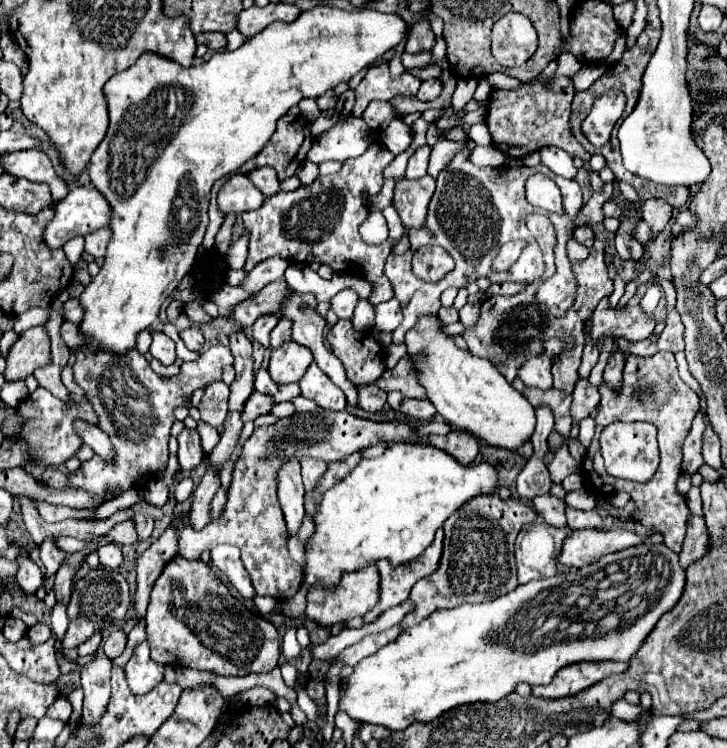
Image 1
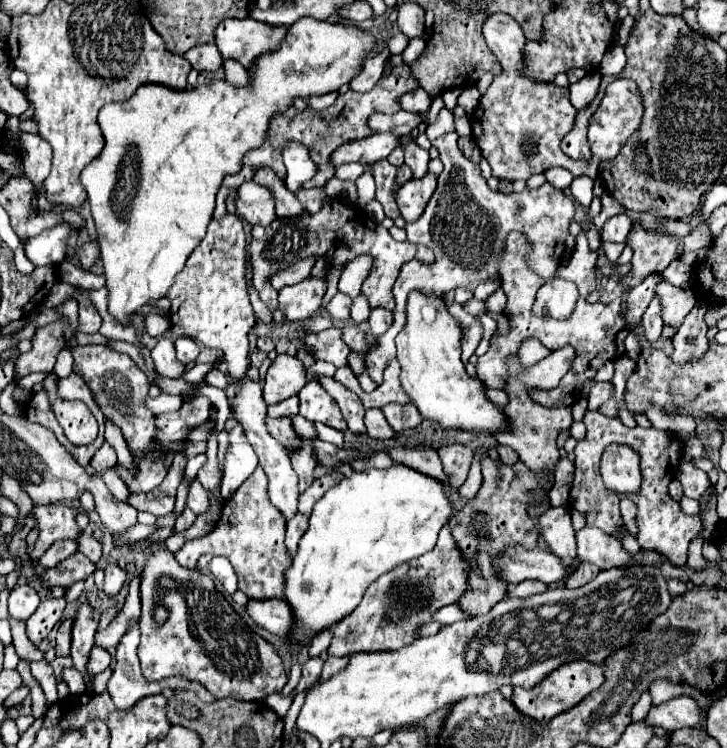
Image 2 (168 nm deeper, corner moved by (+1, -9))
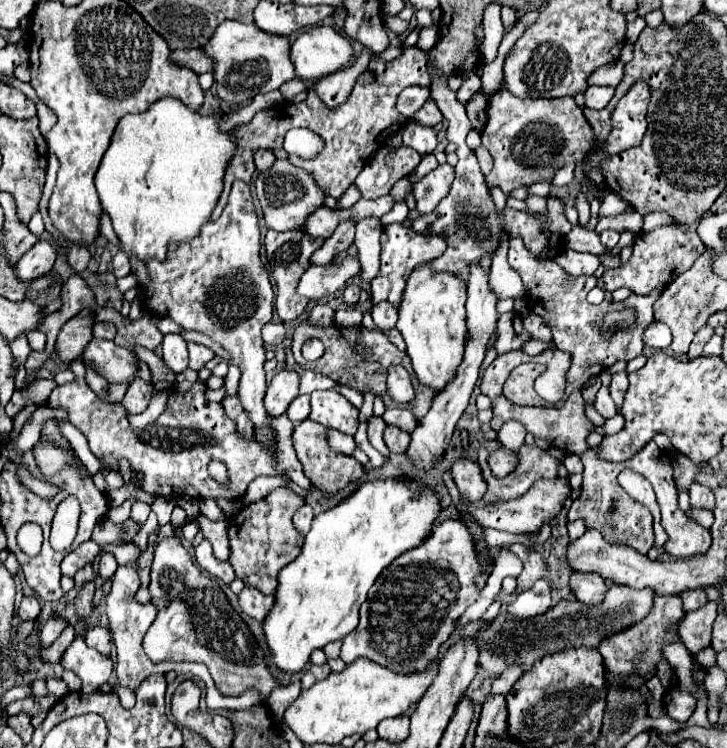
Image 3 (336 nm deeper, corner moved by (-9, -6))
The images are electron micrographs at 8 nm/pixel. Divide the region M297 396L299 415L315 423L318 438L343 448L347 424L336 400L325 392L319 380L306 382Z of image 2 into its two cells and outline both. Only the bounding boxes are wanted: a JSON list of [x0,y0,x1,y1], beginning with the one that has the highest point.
[[298,380,347,431],[316,423,345,448]]

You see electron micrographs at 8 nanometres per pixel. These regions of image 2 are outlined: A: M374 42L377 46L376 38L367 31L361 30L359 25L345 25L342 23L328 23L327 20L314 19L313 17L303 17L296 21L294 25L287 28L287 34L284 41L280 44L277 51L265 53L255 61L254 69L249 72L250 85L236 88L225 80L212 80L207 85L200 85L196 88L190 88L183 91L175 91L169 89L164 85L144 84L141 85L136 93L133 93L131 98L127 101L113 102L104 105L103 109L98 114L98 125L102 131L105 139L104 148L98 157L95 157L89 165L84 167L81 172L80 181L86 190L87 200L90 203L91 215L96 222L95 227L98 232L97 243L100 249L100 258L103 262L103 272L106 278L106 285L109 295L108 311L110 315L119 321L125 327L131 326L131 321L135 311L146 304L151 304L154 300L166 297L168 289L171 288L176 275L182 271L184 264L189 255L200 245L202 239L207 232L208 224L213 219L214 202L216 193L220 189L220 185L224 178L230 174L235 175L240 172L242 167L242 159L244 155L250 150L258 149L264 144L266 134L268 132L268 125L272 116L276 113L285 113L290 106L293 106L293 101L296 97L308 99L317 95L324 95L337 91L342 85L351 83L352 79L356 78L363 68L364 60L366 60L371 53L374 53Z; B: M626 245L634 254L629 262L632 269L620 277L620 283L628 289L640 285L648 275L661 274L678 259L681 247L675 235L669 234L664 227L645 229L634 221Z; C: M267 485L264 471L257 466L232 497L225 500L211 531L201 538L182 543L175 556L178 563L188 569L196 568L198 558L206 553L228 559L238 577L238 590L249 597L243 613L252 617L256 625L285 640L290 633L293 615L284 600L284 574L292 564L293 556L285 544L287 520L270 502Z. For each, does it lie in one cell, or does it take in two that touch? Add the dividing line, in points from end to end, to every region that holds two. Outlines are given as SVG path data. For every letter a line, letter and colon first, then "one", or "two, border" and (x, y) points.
A: one
B: one
C: two, border (249, 598), (281, 598), (283, 600)

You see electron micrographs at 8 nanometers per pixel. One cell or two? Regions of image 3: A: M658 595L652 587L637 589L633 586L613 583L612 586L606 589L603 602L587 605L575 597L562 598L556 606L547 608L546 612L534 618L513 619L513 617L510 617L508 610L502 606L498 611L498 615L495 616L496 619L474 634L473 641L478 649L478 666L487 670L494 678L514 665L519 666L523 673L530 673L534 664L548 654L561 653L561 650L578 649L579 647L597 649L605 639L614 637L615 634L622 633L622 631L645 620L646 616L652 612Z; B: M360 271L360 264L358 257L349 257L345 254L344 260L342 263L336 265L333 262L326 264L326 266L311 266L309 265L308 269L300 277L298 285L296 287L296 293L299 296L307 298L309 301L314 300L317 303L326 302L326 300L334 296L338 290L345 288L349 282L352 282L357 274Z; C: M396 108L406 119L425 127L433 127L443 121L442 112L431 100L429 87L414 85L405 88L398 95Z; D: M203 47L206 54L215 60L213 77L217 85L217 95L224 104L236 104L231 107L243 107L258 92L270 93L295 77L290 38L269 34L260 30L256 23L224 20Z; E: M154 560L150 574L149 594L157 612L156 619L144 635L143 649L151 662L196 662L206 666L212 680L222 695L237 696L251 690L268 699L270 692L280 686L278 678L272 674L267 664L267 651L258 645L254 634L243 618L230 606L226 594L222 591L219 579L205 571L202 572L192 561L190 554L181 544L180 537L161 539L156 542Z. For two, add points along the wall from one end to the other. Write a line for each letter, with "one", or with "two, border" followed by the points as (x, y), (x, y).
A: one
B: one
C: two, border (430, 98), (419, 109), (411, 119)
D: one
E: one

